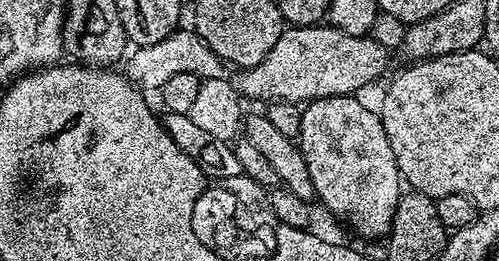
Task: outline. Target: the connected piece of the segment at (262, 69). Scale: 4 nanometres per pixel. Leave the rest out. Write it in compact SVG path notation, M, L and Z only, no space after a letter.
M331 25L285 26L274 49L258 65L237 70L234 86L245 100L307 105L314 99L356 95L384 71L388 51L372 37L348 35Z

